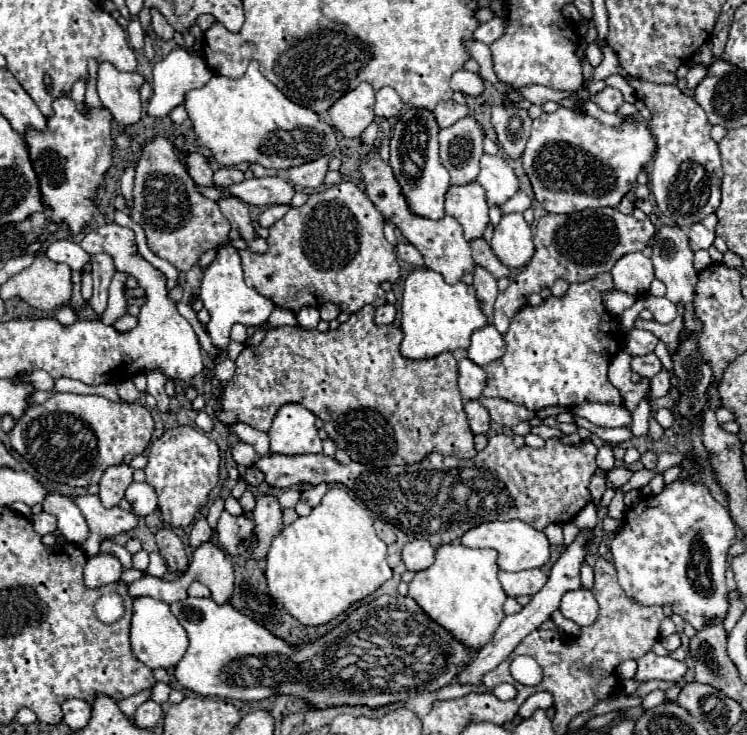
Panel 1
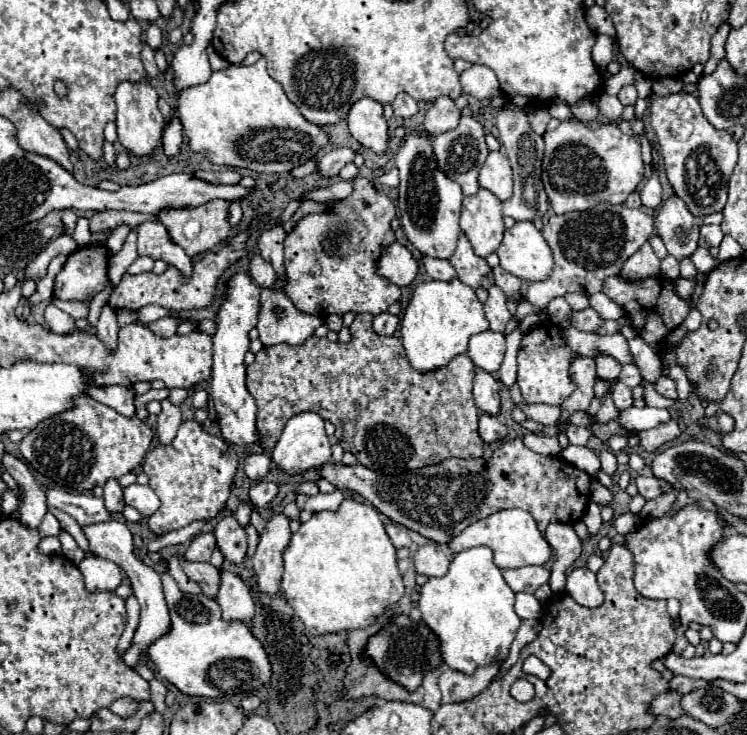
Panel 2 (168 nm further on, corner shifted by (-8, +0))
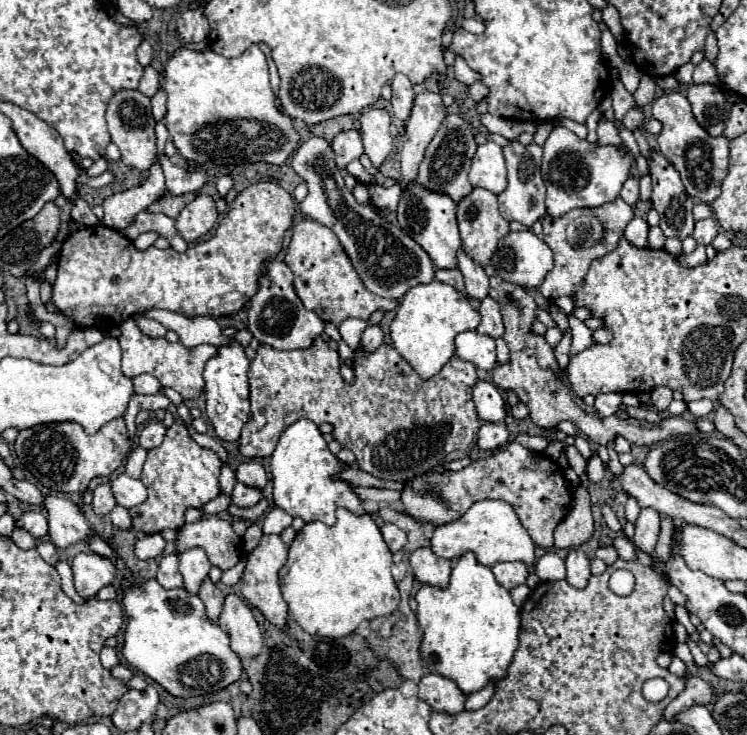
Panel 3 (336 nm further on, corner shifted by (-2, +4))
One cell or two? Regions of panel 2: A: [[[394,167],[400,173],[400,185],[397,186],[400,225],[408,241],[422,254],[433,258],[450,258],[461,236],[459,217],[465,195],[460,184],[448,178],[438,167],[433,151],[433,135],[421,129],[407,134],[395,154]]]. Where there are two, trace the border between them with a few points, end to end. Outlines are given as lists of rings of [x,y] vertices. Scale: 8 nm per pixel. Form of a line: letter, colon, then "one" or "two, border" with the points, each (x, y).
A: one

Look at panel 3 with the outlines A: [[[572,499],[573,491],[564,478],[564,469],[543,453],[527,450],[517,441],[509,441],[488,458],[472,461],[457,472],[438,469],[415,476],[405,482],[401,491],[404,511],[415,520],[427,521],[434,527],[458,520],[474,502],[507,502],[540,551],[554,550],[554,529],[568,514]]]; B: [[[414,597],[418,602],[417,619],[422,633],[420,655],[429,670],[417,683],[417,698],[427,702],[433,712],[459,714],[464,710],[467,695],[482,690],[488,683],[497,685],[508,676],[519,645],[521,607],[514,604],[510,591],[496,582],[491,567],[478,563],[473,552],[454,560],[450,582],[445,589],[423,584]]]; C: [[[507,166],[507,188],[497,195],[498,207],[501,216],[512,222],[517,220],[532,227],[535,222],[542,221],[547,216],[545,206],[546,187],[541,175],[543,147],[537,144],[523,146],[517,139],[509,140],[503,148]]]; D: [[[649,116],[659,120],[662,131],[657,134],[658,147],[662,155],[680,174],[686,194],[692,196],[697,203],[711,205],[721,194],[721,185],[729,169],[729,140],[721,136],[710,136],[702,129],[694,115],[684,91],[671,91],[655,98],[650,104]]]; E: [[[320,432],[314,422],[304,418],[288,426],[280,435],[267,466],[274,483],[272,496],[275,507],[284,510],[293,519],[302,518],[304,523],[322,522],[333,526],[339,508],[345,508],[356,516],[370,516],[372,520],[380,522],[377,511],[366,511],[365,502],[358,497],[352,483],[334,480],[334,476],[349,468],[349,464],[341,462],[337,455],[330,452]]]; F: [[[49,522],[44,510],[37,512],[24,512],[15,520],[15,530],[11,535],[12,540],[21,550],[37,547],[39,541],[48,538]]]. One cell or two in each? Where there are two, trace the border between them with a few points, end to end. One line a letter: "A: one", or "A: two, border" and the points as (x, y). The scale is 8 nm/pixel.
A: one
B: two, border (429, 673), (437, 673), (448, 677), (466, 695)
C: one
D: one
E: one
F: two, border (15, 528), (22, 528), (39, 540)

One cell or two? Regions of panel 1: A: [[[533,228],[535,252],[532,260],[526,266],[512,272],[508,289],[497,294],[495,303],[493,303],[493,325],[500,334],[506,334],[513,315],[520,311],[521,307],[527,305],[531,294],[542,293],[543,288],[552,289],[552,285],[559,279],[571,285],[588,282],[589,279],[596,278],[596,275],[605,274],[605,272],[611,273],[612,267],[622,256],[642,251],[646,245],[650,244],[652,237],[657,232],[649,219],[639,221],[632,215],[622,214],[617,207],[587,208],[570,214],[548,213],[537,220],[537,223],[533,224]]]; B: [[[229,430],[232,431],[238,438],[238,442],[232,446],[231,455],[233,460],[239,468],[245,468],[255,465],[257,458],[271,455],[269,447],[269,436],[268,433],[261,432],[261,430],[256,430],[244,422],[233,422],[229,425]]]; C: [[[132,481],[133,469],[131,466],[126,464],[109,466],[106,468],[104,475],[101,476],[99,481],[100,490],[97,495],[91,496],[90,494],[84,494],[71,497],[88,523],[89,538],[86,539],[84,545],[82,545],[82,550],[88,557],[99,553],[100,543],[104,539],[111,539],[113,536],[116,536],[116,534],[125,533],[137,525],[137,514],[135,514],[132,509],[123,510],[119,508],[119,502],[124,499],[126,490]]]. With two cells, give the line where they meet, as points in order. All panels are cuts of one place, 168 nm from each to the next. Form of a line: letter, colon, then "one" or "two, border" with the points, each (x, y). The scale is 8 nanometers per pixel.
A: one
B: two, border (238, 441), (244, 441), (251, 445), (259, 456)
C: two, border (97, 494), (105, 507), (118, 506)

